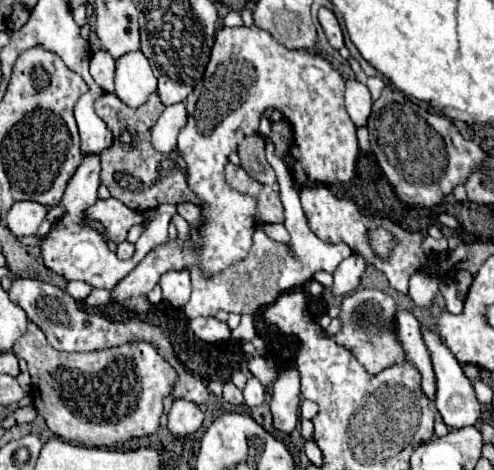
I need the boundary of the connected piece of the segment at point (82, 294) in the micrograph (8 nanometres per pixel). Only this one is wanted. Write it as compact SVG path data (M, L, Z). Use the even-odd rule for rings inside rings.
M70 282L70 284L66 286L66 292L68 292L72 298L76 298L76 300L84 300L84 298L90 294L90 290L92 290L92 286L90 286L90 284L82 284L82 282Z

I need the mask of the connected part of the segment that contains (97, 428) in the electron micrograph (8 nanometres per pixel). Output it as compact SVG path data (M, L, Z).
M28 322L26 332L16 340L12 350L28 364L28 370L32 376L32 402L38 414L44 418L46 426L62 440L78 442L84 446L112 448L132 438L154 434L160 426L160 416L164 410L162 398L168 392L172 392L174 380L176 380L174 368L166 360L162 360L162 356L154 350L152 344L146 344L146 342L130 342L102 352L70 354L70 352L54 350L46 342L46 336L42 334L42 330L34 322Z

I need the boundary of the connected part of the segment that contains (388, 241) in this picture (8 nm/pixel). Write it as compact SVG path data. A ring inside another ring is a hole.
M376 228L370 231L370 244L378 256L386 258L392 252L392 234L385 228Z

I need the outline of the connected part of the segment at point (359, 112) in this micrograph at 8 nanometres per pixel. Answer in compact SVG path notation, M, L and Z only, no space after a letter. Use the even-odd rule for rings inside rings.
M358 80L346 82L346 110L356 126L366 126L370 116L372 100L368 88Z

